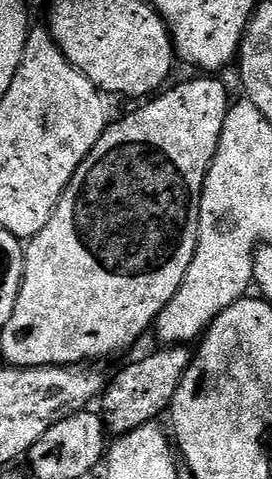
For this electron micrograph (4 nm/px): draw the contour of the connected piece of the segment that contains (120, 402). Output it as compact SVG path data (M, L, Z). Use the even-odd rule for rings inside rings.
M167 345L136 363L120 369L115 380L106 384L101 396L103 426L112 436L128 435L133 429L155 423L158 415L168 410L189 369L193 351L187 345Z

